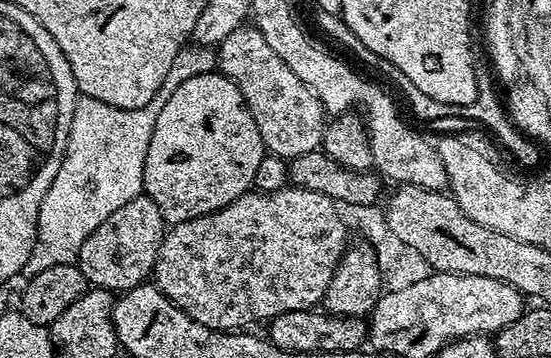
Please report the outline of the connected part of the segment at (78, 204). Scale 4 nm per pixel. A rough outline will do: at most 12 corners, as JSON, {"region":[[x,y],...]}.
{"region":[[213,47],[178,52],[162,88],[124,110],[77,97],[38,208],[25,275],[76,262],[110,212],[141,197],[146,152],[178,84]]}

